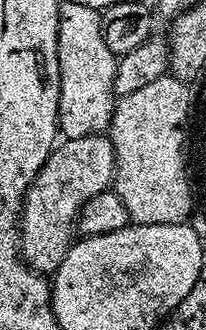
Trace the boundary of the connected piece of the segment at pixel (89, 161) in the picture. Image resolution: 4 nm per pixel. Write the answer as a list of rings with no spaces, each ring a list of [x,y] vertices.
[[[107,134],[91,135],[90,137],[74,137],[57,142],[48,154],[48,160],[42,165],[42,169],[34,177],[34,181],[28,186],[24,194],[24,209],[20,216],[20,253],[24,256],[25,263],[33,271],[45,276],[55,275],[58,265],[66,257],[69,247],[74,242],[74,228],[83,206],[91,198],[98,197],[103,191],[113,186],[115,177],[115,151]]]

